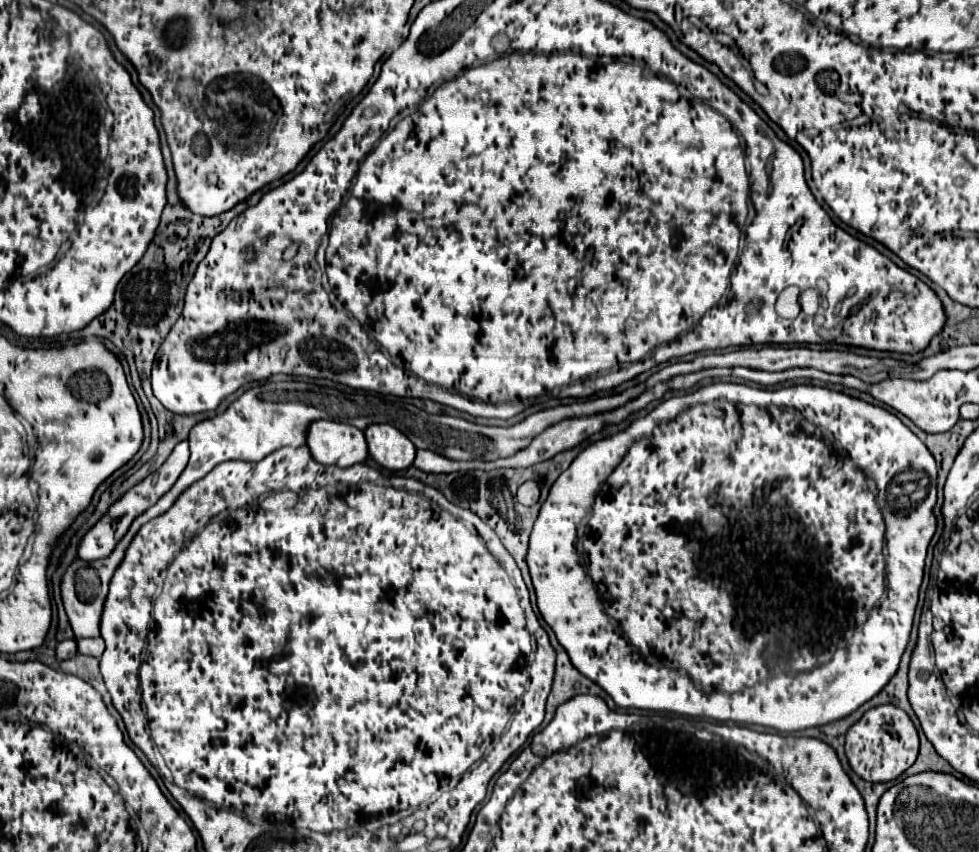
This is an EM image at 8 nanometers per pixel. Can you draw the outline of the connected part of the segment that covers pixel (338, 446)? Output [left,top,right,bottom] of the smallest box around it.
[307,420,367,468]

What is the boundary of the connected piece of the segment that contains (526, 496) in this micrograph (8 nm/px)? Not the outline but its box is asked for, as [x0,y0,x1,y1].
[519,482,539,506]

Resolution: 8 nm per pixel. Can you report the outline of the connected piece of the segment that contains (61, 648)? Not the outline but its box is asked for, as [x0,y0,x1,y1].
[57,640,77,660]

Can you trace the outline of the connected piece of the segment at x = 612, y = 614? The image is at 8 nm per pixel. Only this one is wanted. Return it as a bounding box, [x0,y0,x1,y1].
[527,382,937,732]

